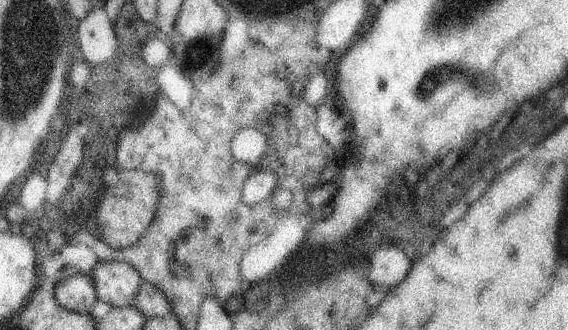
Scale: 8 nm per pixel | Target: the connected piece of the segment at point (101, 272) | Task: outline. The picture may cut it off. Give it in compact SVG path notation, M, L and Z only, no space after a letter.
M99 261L89 275L97 299L112 306L131 304L142 281L141 275L126 262Z

